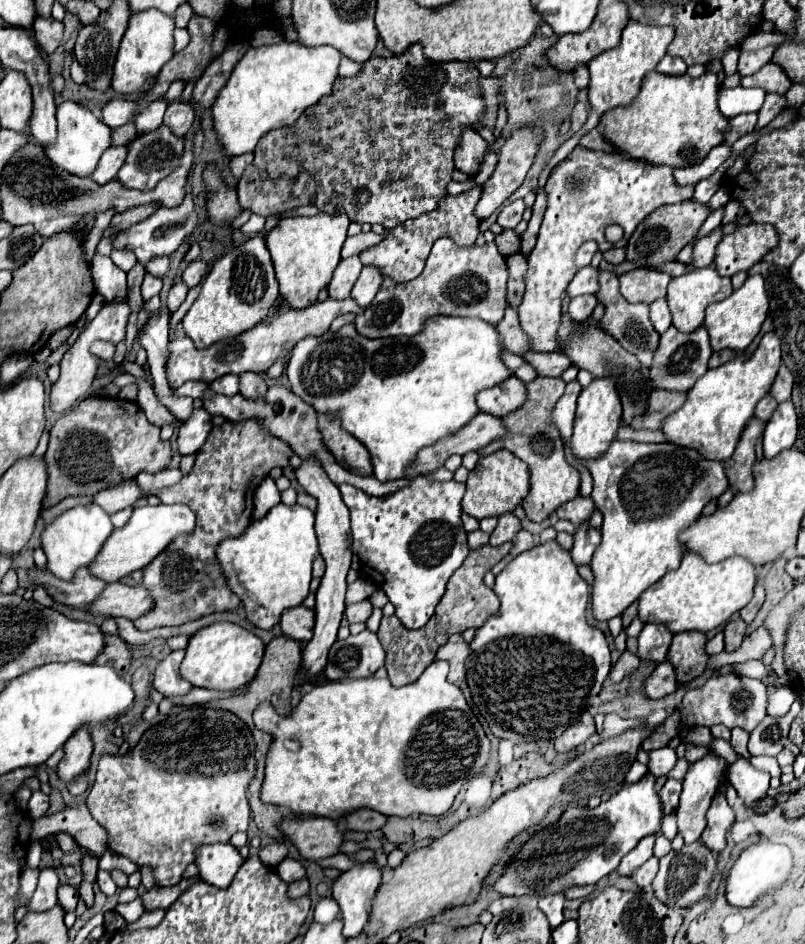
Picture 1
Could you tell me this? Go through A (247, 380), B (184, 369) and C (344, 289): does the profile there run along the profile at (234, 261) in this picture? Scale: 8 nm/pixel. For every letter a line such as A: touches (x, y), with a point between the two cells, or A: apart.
A: apart
B: touches (223, 339)
C: apart

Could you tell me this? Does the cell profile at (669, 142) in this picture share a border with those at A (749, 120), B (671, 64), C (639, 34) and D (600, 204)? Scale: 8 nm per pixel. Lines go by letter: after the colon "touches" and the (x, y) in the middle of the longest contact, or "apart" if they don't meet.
A: touches (723, 130)
B: touches (669, 74)
C: touches (627, 105)
D: touches (643, 161)

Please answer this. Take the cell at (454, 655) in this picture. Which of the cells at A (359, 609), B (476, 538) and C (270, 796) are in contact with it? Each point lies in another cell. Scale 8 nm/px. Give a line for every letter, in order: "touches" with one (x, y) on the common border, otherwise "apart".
A: apart
B: apart
C: touches (448, 670)

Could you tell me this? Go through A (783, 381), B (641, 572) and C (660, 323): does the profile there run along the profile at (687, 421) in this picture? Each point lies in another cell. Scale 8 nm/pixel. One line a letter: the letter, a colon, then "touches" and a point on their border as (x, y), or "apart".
A: touches (774, 378)
B: touches (695, 450)
C: apart

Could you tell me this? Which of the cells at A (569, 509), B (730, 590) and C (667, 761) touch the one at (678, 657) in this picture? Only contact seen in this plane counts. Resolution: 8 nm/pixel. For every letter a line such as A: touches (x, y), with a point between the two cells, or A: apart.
A: apart
B: touches (690, 630)
C: apart

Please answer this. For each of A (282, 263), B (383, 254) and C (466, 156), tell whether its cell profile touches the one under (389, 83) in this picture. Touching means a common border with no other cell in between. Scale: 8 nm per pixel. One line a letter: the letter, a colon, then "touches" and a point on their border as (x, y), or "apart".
A: touches (337, 213)
B: touches (419, 215)
C: touches (458, 143)

